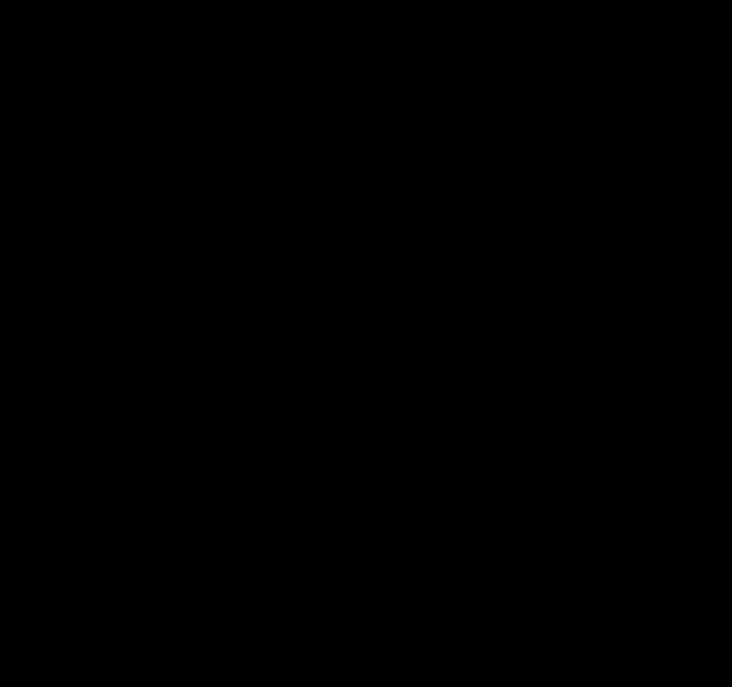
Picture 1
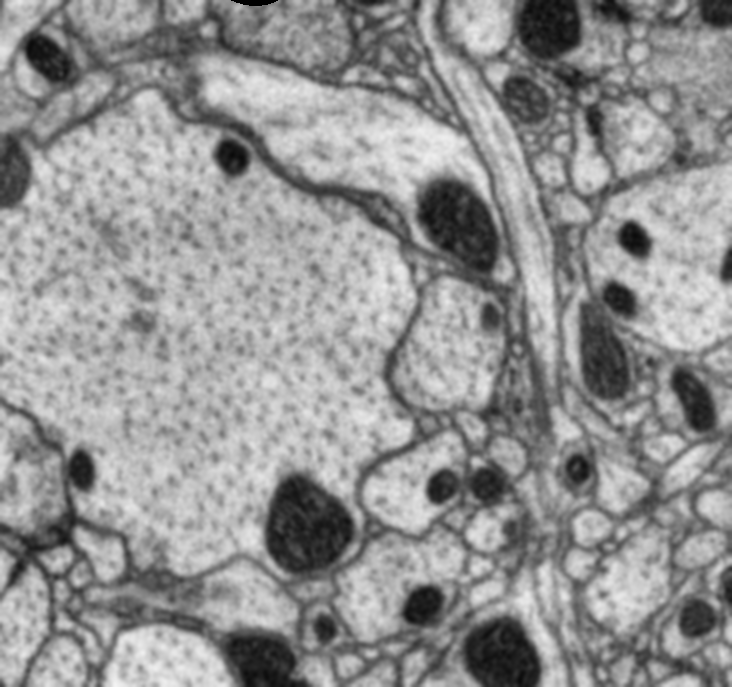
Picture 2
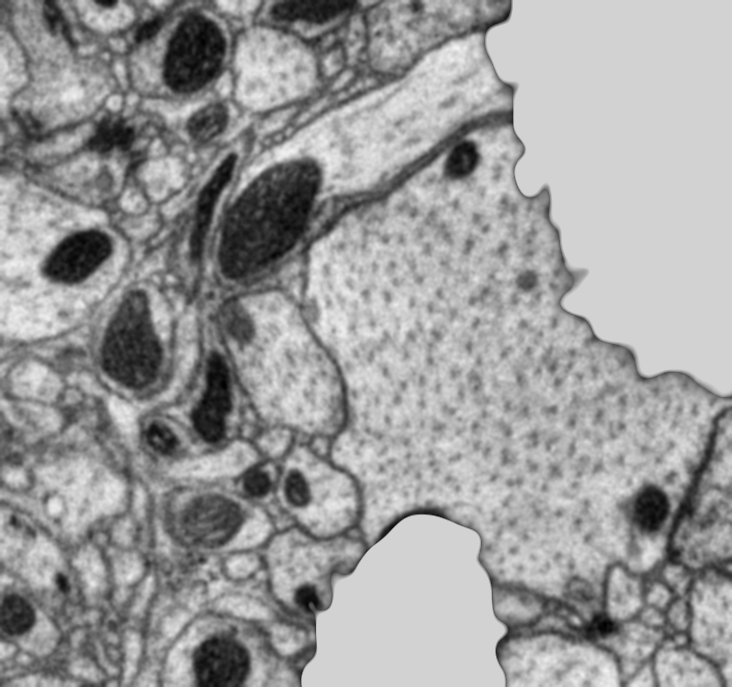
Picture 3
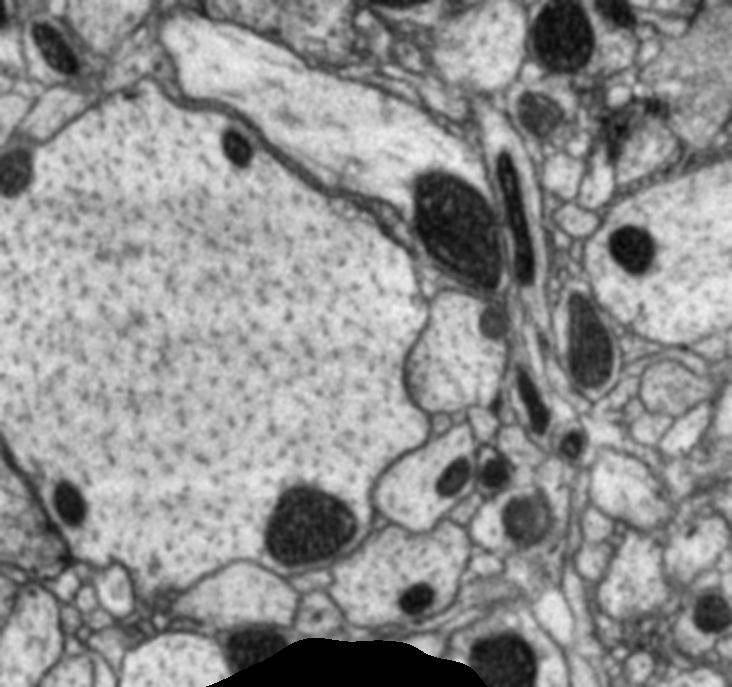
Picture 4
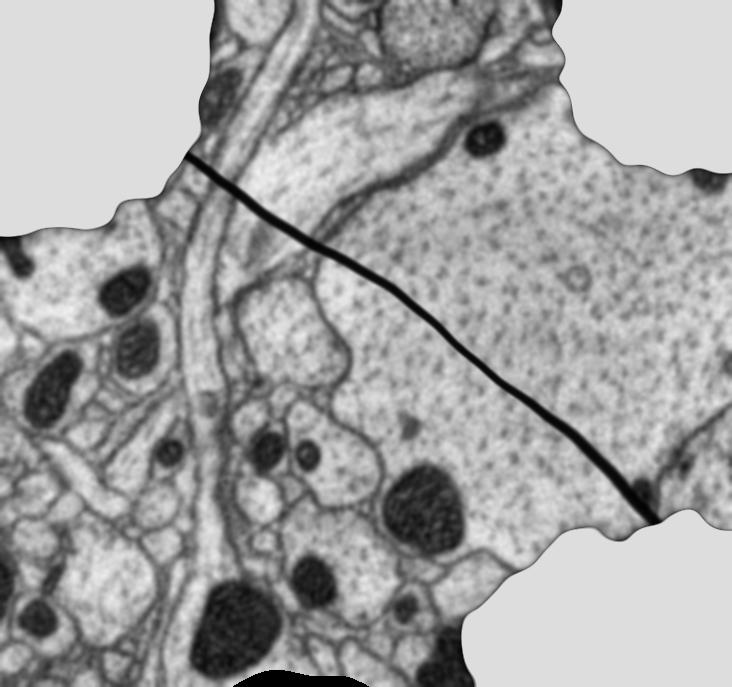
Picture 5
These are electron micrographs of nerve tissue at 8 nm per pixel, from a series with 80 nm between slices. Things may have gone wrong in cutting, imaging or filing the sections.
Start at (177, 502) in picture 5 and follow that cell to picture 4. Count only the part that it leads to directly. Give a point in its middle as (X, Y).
(594, 528)

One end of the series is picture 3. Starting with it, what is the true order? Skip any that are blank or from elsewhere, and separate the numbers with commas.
3, 4, 2, 5

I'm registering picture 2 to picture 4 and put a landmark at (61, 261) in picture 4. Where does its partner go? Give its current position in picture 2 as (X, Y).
(65, 277)

